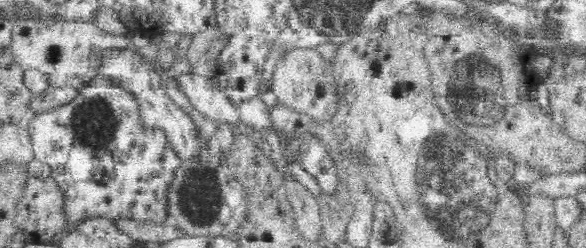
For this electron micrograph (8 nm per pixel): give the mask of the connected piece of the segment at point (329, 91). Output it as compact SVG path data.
M292 47L277 59L275 71L270 77L271 91L269 94L277 96L282 108L312 115L314 121L325 129L333 113L337 111L337 103L335 103L337 87L331 73L332 68L329 62L320 56L318 48L295 49Z

